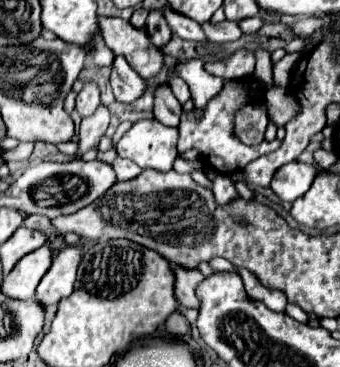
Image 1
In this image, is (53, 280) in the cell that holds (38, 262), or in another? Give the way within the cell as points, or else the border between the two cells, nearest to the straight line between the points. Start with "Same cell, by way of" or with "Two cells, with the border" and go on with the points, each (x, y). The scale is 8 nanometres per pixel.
Two cells, with the border (34, 299), (35, 290), (43, 276), (47, 273), (47, 270), (51, 267), (52, 257), (55, 254)

